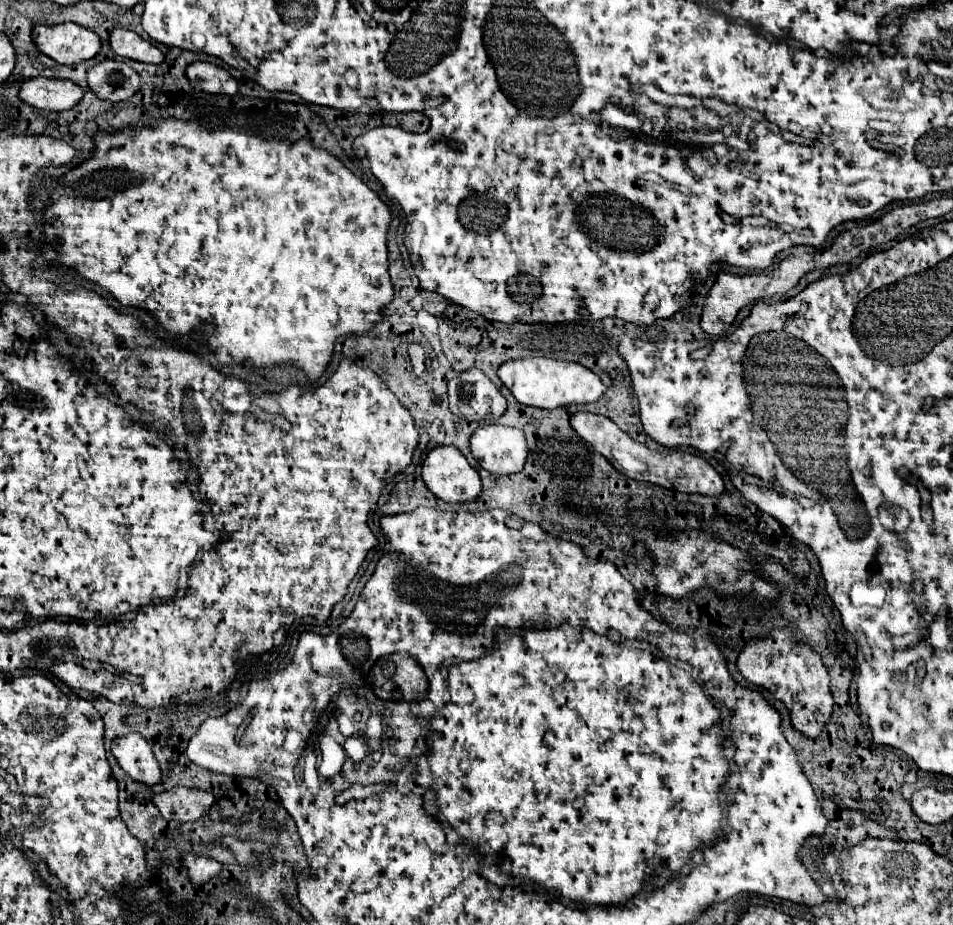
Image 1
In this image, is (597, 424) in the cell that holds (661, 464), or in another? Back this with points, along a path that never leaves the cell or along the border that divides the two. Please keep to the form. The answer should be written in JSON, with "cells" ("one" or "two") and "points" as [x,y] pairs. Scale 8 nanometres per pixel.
{"cells":"one","points":[[638,449],[624,437]]}

